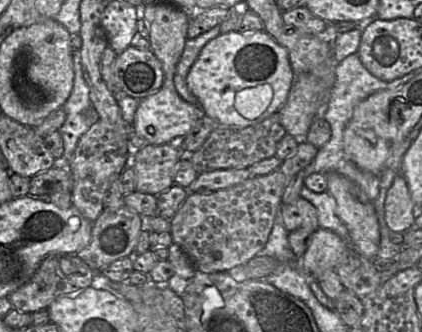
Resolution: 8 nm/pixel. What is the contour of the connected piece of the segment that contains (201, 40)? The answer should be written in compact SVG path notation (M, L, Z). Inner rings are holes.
M220 25L193 39L187 39L181 58L177 64L174 75L174 85L178 94L188 103L200 107L199 100L192 94L187 86L187 75L198 58L203 47L220 34Z

